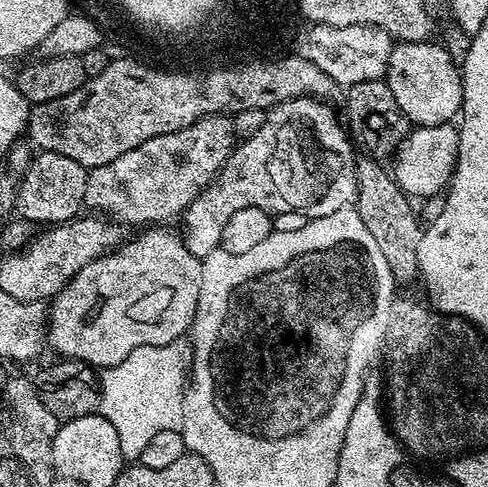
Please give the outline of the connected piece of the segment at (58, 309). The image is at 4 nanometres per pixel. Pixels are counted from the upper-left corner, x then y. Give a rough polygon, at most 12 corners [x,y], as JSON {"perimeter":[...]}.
{"perimeter":[[154,230],[57,292],[46,343],[113,367],[177,342],[204,283],[180,235]]}

